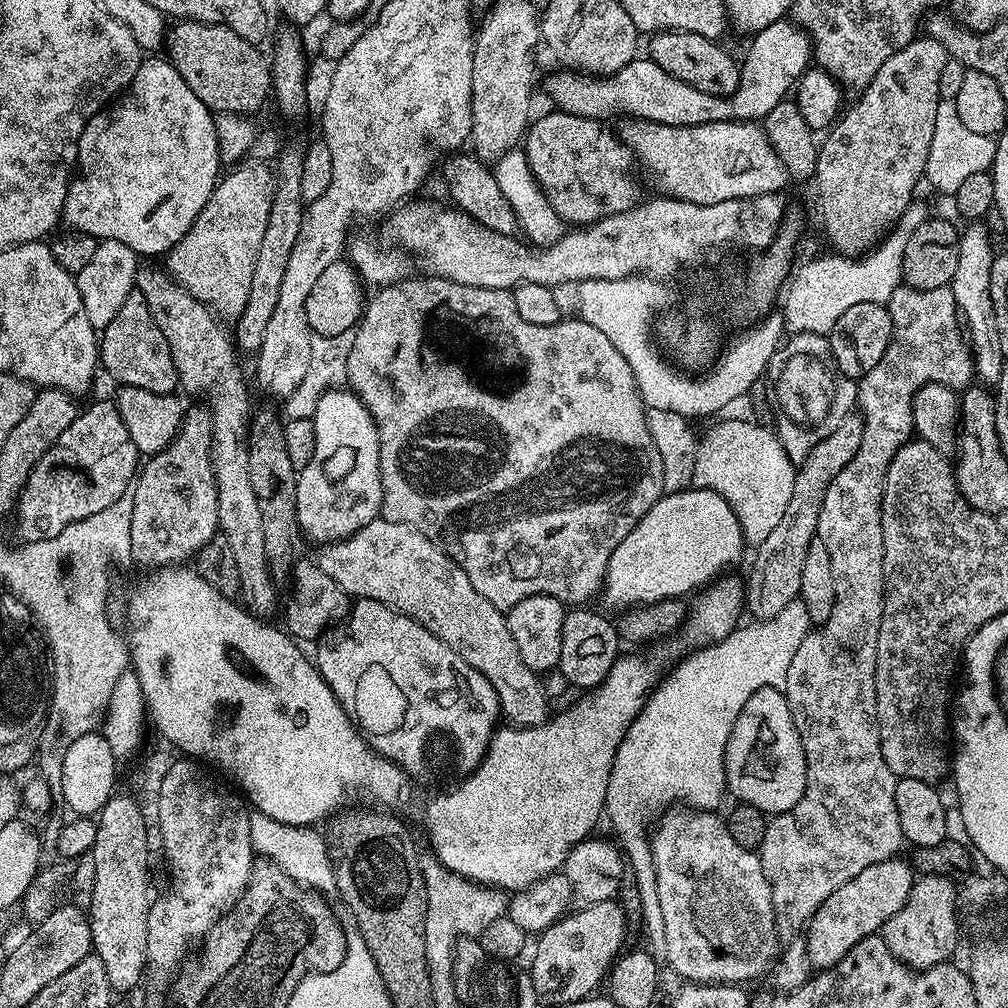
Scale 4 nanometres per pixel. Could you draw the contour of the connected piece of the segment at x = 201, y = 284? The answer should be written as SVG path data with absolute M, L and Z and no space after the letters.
M244 162L233 168L236 169L217 183L206 206L202 206L202 214L194 218L194 226L190 226L188 233L166 254L166 268L173 278L191 296L208 305L217 317L228 322L234 322L242 310L246 310L246 298L250 298L250 282L254 282L258 246L262 246L262 234L266 234L266 222L270 222L270 210L276 194L276 177L267 163Z

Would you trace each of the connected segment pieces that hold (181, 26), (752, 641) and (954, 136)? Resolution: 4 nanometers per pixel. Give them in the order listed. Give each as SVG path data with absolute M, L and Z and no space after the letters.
M181 19L173 23L166 36L167 55L178 74L202 98L202 102L213 113L252 114L264 103L269 103L272 90L272 70L270 60L259 51L257 45L250 43L242 34L234 34L224 24L203 24L201 20Z
M799 598L792 600L790 606L786 606L786 610L782 610L782 614L778 614L773 620L751 623L738 626L725 640L719 640L707 648L695 649L676 669L673 667L656 685L616 751L604 799L604 812L606 820L612 823L613 830L624 842L622 846L631 875L632 872L636 875L634 886L642 898L655 898L658 894L652 845L650 835L648 836L648 819L656 815L659 817L668 810L663 808L668 808L671 804L680 804L676 806L702 812L719 809L728 786L724 769L726 742L730 738L730 730L734 730L738 714L742 714L742 706L746 706L746 702L750 702L750 698L758 690L783 689L786 670L790 670L794 653L798 646L802 646L802 638L806 638L810 631L808 611Z
M944 99L938 104L935 114L934 135L931 139L930 154L927 155L925 179L940 192L955 195L962 183L970 178L971 174L989 171L992 167L996 142L993 137L976 134L967 129L958 115L955 100Z

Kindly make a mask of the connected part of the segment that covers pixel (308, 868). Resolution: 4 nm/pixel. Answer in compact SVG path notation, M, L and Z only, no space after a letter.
M253 811L250 815L250 842L253 853L262 855L276 864L290 878L299 880L301 884L312 890L324 890L334 880L332 860L328 856L328 841L320 836L315 827L299 828L278 822L266 814Z

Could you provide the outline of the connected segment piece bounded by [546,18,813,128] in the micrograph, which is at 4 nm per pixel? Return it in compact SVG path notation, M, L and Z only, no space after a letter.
M788 18L775 20L761 32L755 33L751 40L748 57L740 64L739 88L729 96L715 96L706 94L706 90L697 90L695 86L682 82L682 78L666 74L666 70L662 70L662 66L653 63L650 58L634 59L622 70L603 78L573 74L568 70L556 72L549 78L546 91L559 111L601 122L623 111L625 115L638 120L675 128L702 126L723 120L760 122L795 89L800 77L808 71L813 59L812 42L807 32Z

